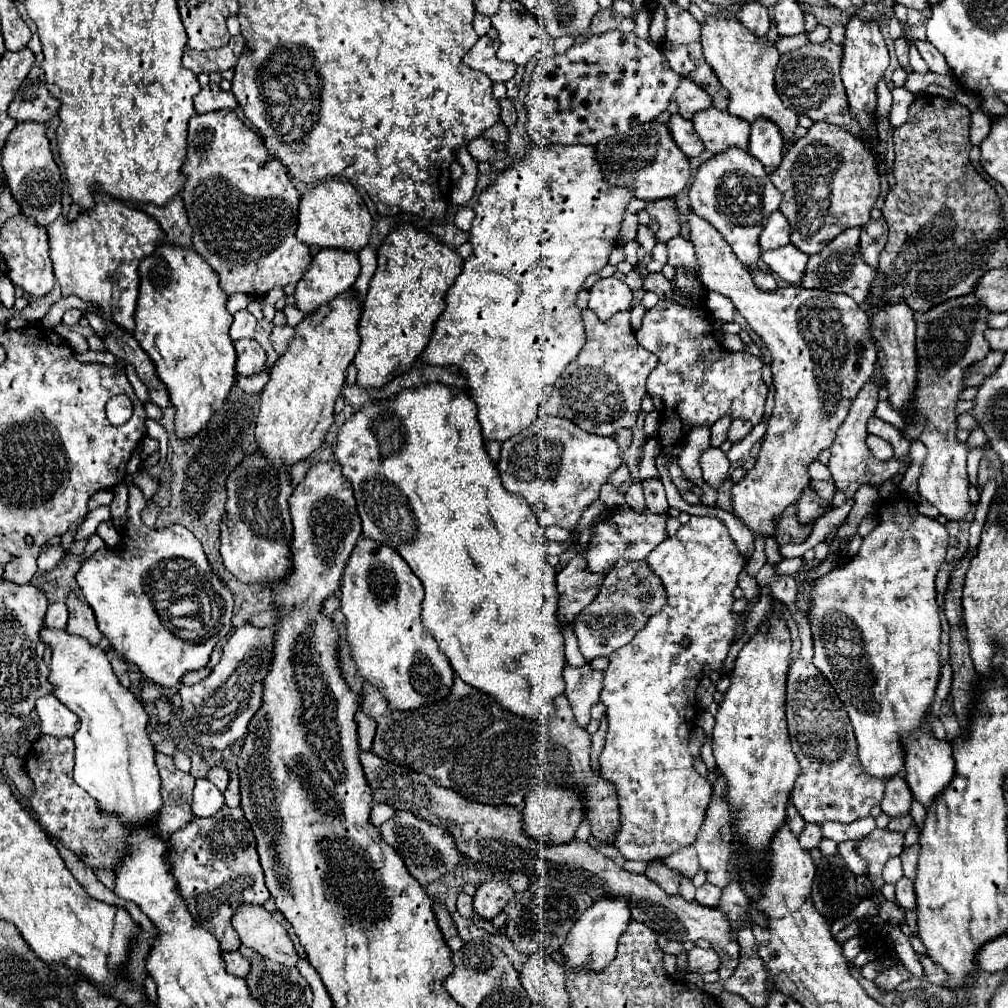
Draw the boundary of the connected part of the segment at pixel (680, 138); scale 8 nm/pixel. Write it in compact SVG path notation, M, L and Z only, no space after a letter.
M673 115L667 125L669 125L671 133L673 133L673 139L677 141L677 147L681 151L685 151L687 157L699 157L705 151L705 147L701 143L699 135L695 133L691 121L683 119L681 115Z

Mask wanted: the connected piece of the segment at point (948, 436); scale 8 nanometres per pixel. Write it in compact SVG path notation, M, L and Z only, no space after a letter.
M973 295L965 297L955 297L949 299L933 309L929 313L915 313L915 323L917 323L917 387L913 391L913 413L917 417L925 417L925 429L919 435L919 441L927 447L927 457L921 465L921 475L917 479L919 483L919 495L927 499L931 505L939 509L941 515L945 515L949 521L959 521L967 515L971 509L969 503L969 481L967 481L967 445L957 441L957 411L955 405L959 401L961 391L965 389L963 379L967 377L967 369L985 359L985 355L991 351L985 331L987 331L987 315L989 309Z

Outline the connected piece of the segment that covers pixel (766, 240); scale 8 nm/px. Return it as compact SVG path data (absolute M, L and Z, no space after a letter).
M775 211L769 217L769 221L767 221L767 225L765 225L765 229L763 229L761 237L759 237L761 251L777 249L777 247L787 245L789 243L789 233L791 231L789 231L789 223L785 221L785 215L781 211Z

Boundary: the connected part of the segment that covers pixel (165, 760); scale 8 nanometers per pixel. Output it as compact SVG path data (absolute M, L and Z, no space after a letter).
M157 753L155 759L157 769L161 773L161 797L163 797L163 809L161 815L157 817L155 829L161 833L161 837L169 839L175 831L183 829L193 819L191 801L195 777L191 773L179 771L169 755Z

